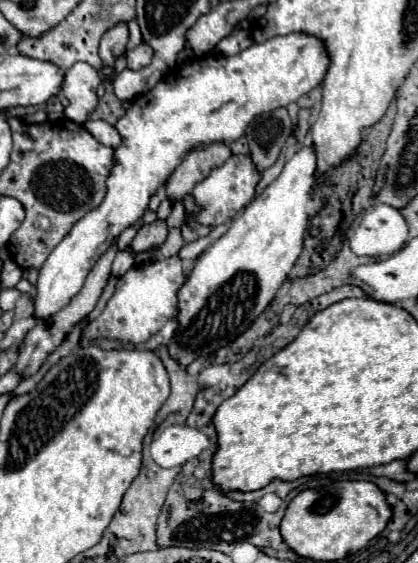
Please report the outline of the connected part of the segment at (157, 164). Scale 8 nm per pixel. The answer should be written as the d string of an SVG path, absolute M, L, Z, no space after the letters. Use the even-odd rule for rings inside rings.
M292 33L292 35L268 39L264 43L254 43L248 49L240 51L238 55L230 55L230 57L206 55L178 67L180 69L168 73L152 91L134 99L132 105L126 109L126 113L114 125L122 137L122 143L120 147L114 149L116 163L110 171L110 177L106 179L106 195L96 209L92 209L80 221L74 223L70 233L54 247L44 267L40 269L40 277L36 283L36 301L34 301L34 315L38 319L46 319L68 305L68 301L82 289L84 279L94 267L94 263L116 241L116 237L144 217L150 197L160 187L166 185L168 177L182 163L188 151L202 149L214 141L228 145L244 135L248 123L254 117L274 111L278 107L286 107L288 103L312 91L324 79L324 71L328 69L328 53L324 51L324 43L320 43L320 39L312 35Z

